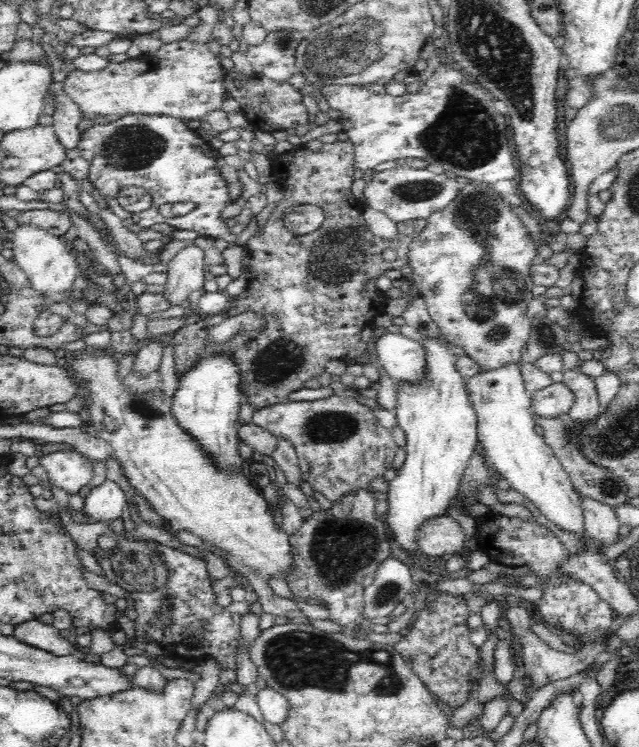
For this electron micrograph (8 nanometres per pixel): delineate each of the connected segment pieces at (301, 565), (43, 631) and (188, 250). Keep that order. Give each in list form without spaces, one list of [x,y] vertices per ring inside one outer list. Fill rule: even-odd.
[[[358,487],[340,495],[328,510],[318,510],[310,518],[303,520],[303,524],[289,536],[294,551],[294,563],[298,568],[290,576],[286,576],[286,583],[297,597],[324,604],[328,609],[328,620],[350,628],[358,622],[364,608],[364,578],[373,575],[383,562],[392,556],[392,538],[388,525],[374,514],[376,506],[375,491],[371,487]]]
[[[38,619],[14,625],[12,635],[20,642],[57,655],[68,655],[78,652],[78,647],[72,645],[67,638],[60,635],[60,631],[54,629],[52,624],[44,624],[39,622]]]
[[[189,243],[168,260],[167,281],[162,295],[172,305],[186,304],[187,296],[196,290],[204,290],[205,251]]]

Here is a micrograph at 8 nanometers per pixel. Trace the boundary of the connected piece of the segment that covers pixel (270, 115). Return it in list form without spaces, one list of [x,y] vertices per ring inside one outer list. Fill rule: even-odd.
[[[227,72],[223,76],[223,86],[227,94],[230,94],[240,104],[241,112],[254,129],[266,132],[276,130],[294,131],[297,126],[304,126],[310,120],[308,109],[302,101],[304,94],[288,81],[280,84],[256,73],[244,75],[238,72],[238,76],[231,76]]]

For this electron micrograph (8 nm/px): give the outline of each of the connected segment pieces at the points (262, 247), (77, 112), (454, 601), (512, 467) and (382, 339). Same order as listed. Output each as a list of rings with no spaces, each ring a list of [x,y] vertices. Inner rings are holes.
[[[338,140],[337,142],[332,142],[330,144],[324,143],[324,146],[322,146],[320,150],[307,150],[304,147],[296,147],[291,151],[277,154],[275,156],[271,166],[273,169],[273,185],[282,188],[283,192],[280,196],[280,200],[278,200],[278,202],[274,201],[275,205],[273,206],[271,216],[268,218],[266,228],[264,228],[264,236],[262,236],[262,238],[259,238],[259,236],[258,238],[251,237],[245,245],[246,250],[252,253],[250,282],[248,288],[246,288],[242,295],[238,295],[236,298],[231,299],[226,312],[209,317],[202,316],[194,318],[193,320],[185,320],[175,326],[175,331],[172,337],[172,346],[174,347],[174,368],[178,378],[184,374],[184,371],[190,369],[199,358],[202,358],[209,352],[218,351],[218,353],[230,353],[230,355],[234,355],[238,367],[241,368],[241,388],[245,397],[244,400],[248,401],[251,406],[255,407],[255,409],[260,409],[264,406],[272,406],[282,403],[282,400],[288,398],[290,393],[297,392],[304,388],[304,383],[306,381],[313,377],[318,377],[321,373],[325,372],[325,364],[329,360],[340,359],[341,361],[346,360],[348,363],[354,363],[356,358],[360,358],[360,356],[366,352],[366,349],[370,348],[370,345],[368,345],[367,342],[360,339],[360,333],[364,328],[370,326],[370,323],[375,316],[384,312],[384,302],[388,300],[387,294],[378,290],[376,280],[378,280],[380,276],[384,276],[386,272],[390,272],[390,270],[398,270],[402,268],[402,266],[409,264],[408,252],[410,250],[410,244],[412,244],[412,240],[414,240],[424,228],[426,228],[428,221],[426,219],[414,219],[413,221],[399,222],[397,223],[397,232],[394,238],[382,238],[382,236],[372,234],[372,230],[370,230],[364,216],[362,215],[363,204],[356,200],[351,193],[352,183],[354,182],[353,174],[355,170],[354,155],[354,143],[348,140]],[[299,204],[316,204],[324,209],[325,219],[320,225],[320,232],[311,232],[310,234],[296,237],[292,236],[289,230],[283,225],[281,216],[284,214],[284,211],[291,206]],[[386,250],[394,250],[394,252],[396,252],[396,258],[394,258],[392,262],[384,260],[384,252],[386,252]]]
[[[52,82],[49,93],[54,95],[54,101],[56,101],[51,129],[64,150],[74,150],[81,137],[80,122],[84,119],[84,113],[80,105],[65,93],[61,82]]]
[[[441,592],[432,605],[418,613],[408,634],[394,645],[431,694],[451,708],[462,706],[470,698],[469,672],[481,661],[480,650],[470,640],[470,628],[466,624],[471,613],[464,596]]]
[[[508,361],[496,370],[484,370],[467,379],[467,392],[478,416],[478,441],[482,443],[493,466],[510,483],[511,488],[523,494],[554,525],[575,534],[586,533],[579,492],[574,488],[568,473],[548,447],[545,439],[534,430],[535,417],[531,410],[530,394],[526,391],[522,375],[523,361]]]
[[[385,330],[377,333],[371,348],[374,349],[375,362],[395,382],[420,380],[425,375],[425,350],[421,342]]]

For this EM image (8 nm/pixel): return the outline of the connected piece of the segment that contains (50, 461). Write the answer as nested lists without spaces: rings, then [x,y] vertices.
[[[68,446],[64,450],[40,454],[38,465],[46,470],[49,480],[56,488],[72,496],[78,494],[92,478],[101,477],[101,472],[94,462]]]

